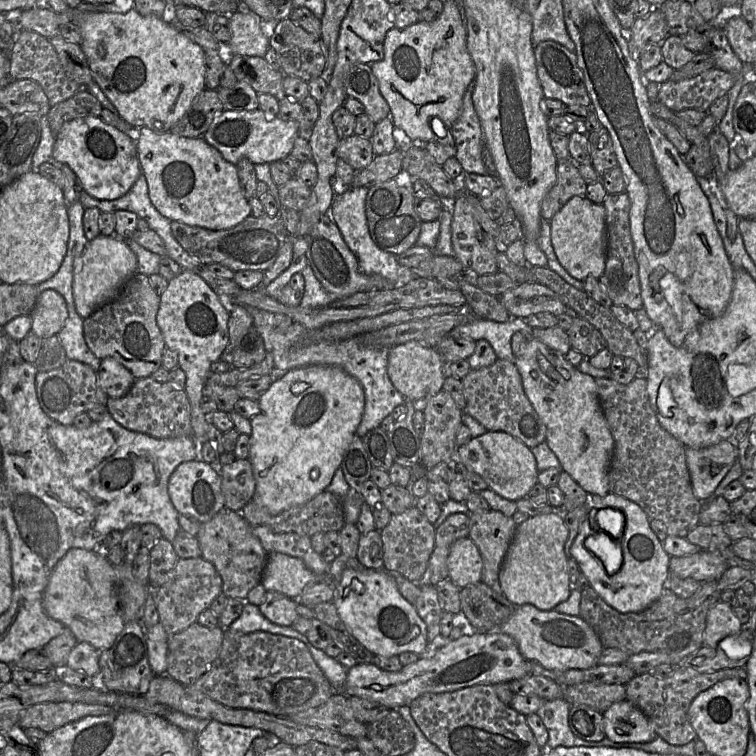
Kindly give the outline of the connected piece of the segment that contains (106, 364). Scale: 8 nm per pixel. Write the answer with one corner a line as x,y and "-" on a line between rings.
113,358
101,360
96,374
98,386
110,399
124,396
136,380
127,368

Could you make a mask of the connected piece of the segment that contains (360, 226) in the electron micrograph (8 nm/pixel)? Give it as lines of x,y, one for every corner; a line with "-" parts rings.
349,187
342,194
335,195
329,211
330,216
339,228
346,245
357,257
359,269
363,274
380,276
392,288
404,286
416,276
415,271
402,266
397,260
397,255
380,249
372,240
365,214
365,201
368,190
367,187

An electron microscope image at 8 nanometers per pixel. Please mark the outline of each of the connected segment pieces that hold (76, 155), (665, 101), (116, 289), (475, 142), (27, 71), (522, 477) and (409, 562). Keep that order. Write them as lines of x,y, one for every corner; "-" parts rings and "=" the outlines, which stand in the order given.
96,117
67,122
55,137
52,157
67,165
78,177
82,190
98,200
124,196
142,174
136,141
=
715,67
690,79
660,84
656,101
673,112
694,109
707,113
712,103
727,95
733,85
734,77
=
99,235
88,242
75,266
73,277
73,298
77,313
89,317
104,304
114,300
127,280
137,273
137,258
124,239
115,235
=
474,79
465,91
457,120
450,129
456,147
456,159
465,173
487,174
483,161
485,140
479,116
475,110
472,93
=
29,30
15,31
15,42
10,55
9,77
11,80
32,80
38,83
46,94
51,107
85,89
66,75
50,40
=
487,430
480,436
472,437
466,444
456,448
455,461
480,475
488,488
510,501
523,499
538,483
540,471
532,449
506,432
=
415,505
402,513
392,515
387,526
380,530
384,570
391,574
399,574
410,582
419,582
435,546
435,532
436,527

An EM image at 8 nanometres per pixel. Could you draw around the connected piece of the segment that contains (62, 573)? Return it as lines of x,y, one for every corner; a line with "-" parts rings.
71,549
59,560
44,591
42,608
50,618
69,629
78,642
88,643
98,651
110,648
124,628
115,567
96,551

